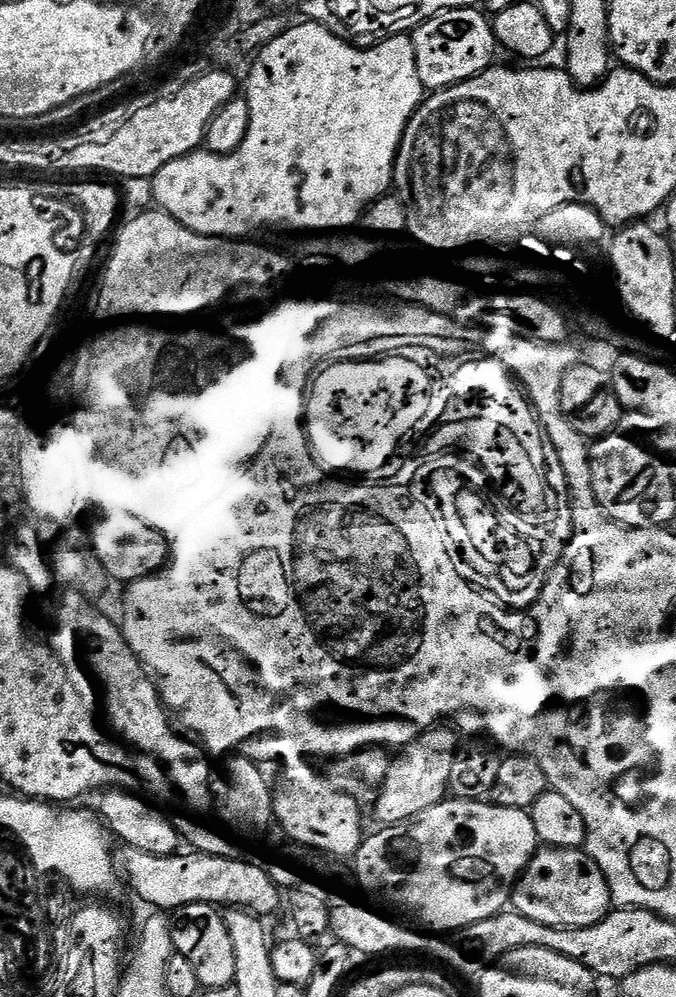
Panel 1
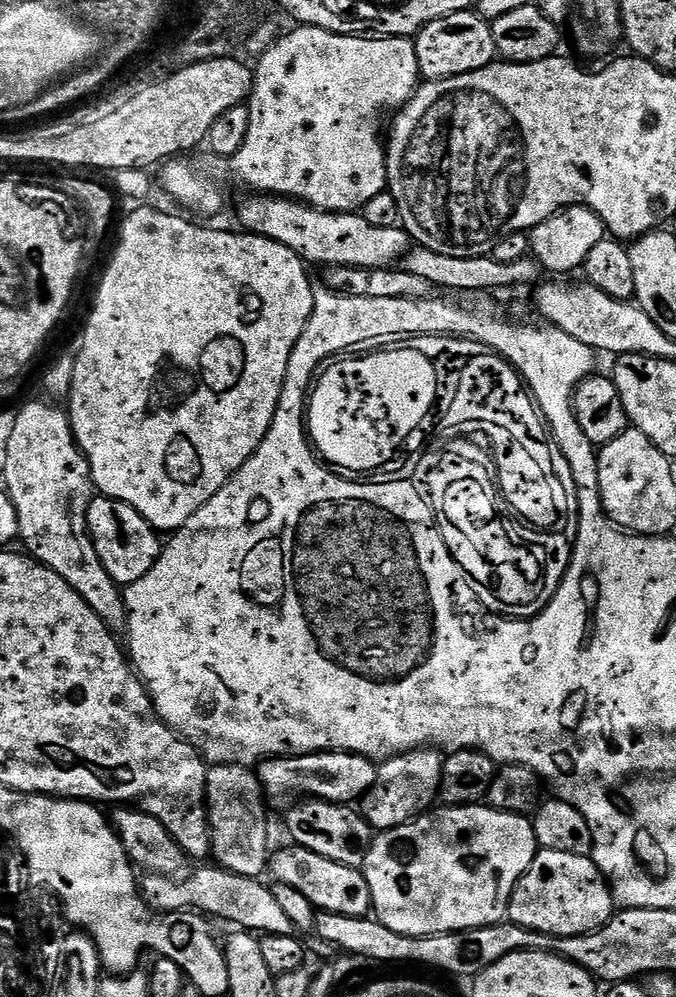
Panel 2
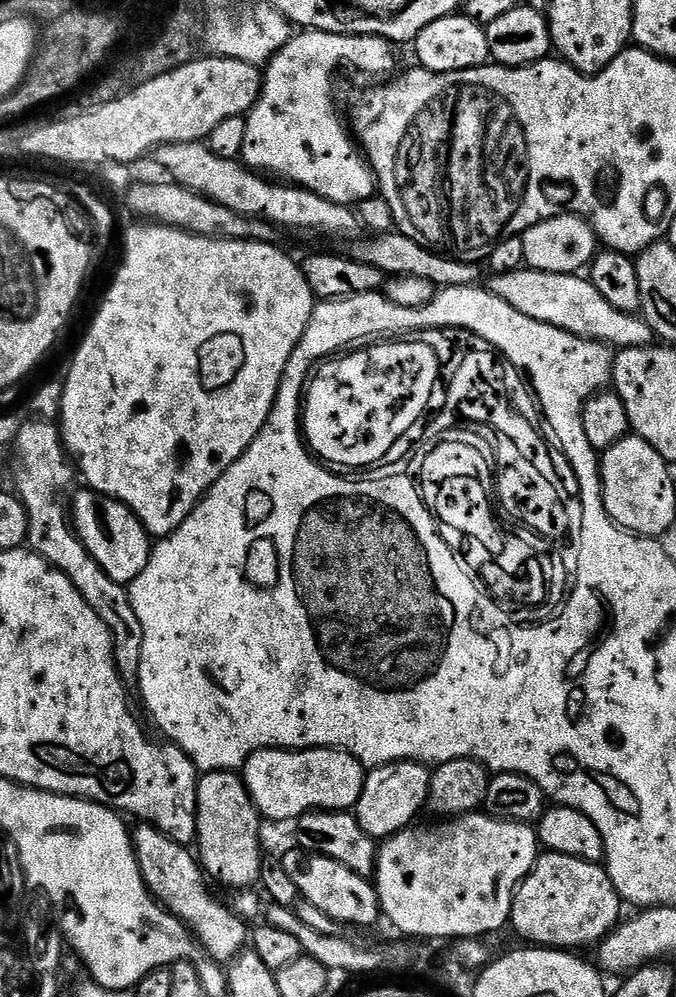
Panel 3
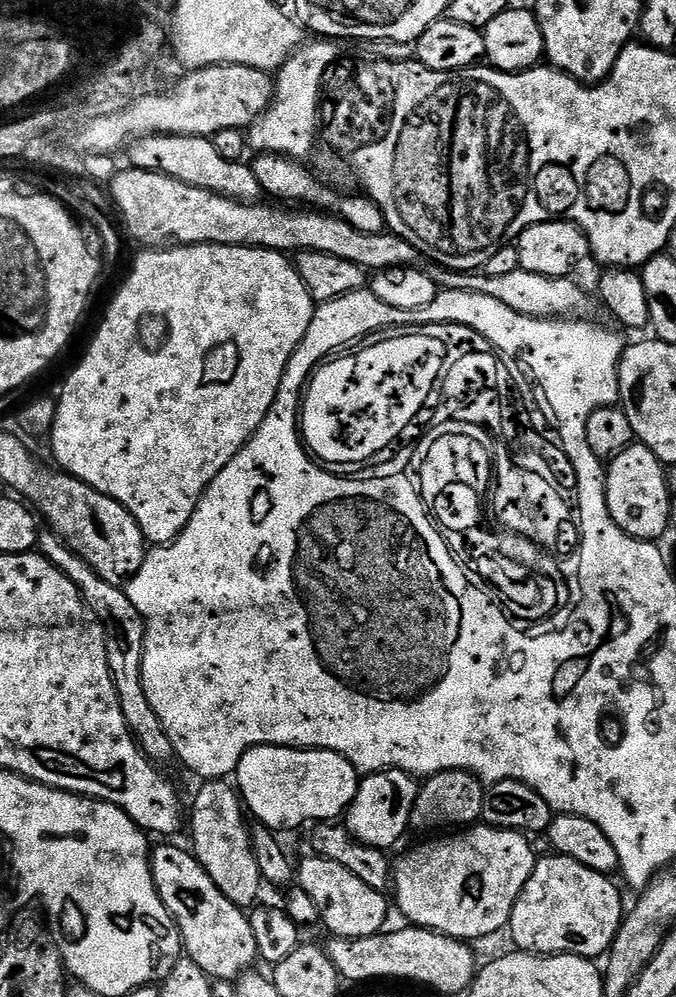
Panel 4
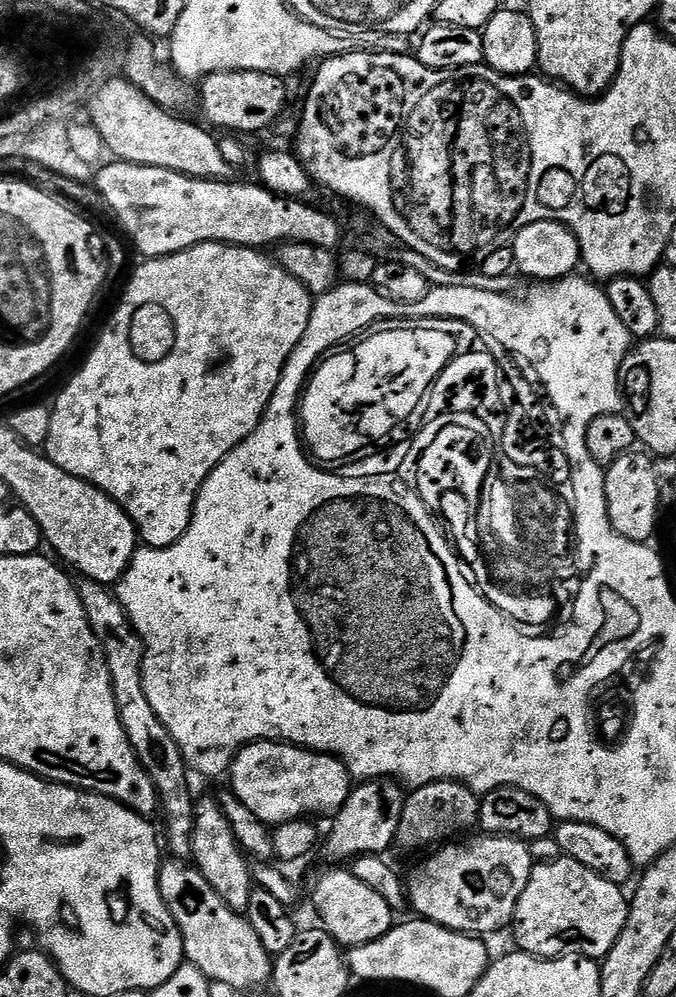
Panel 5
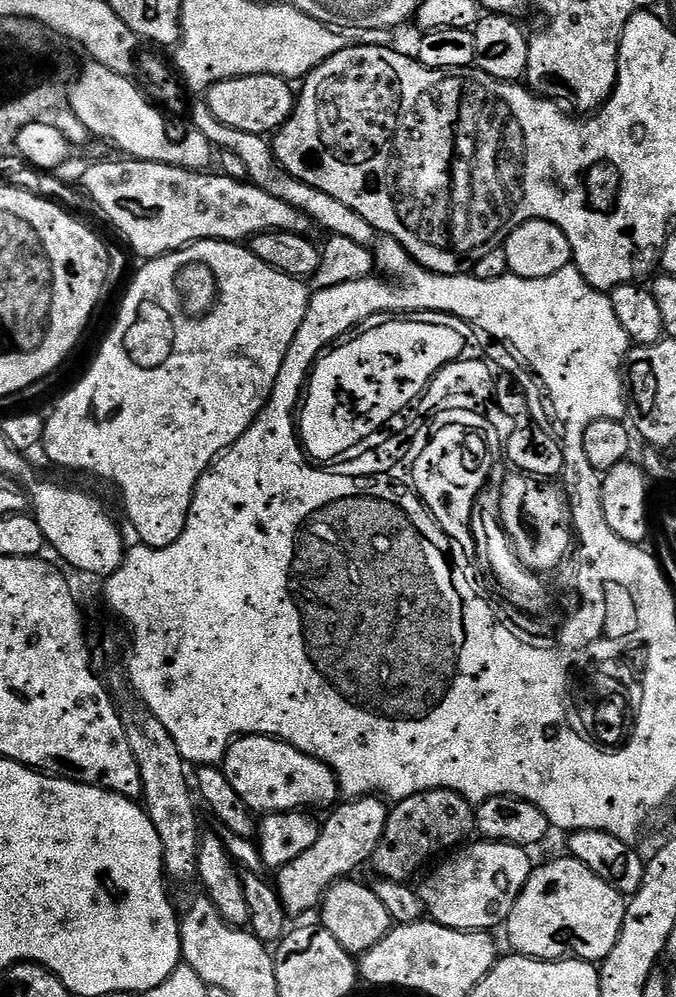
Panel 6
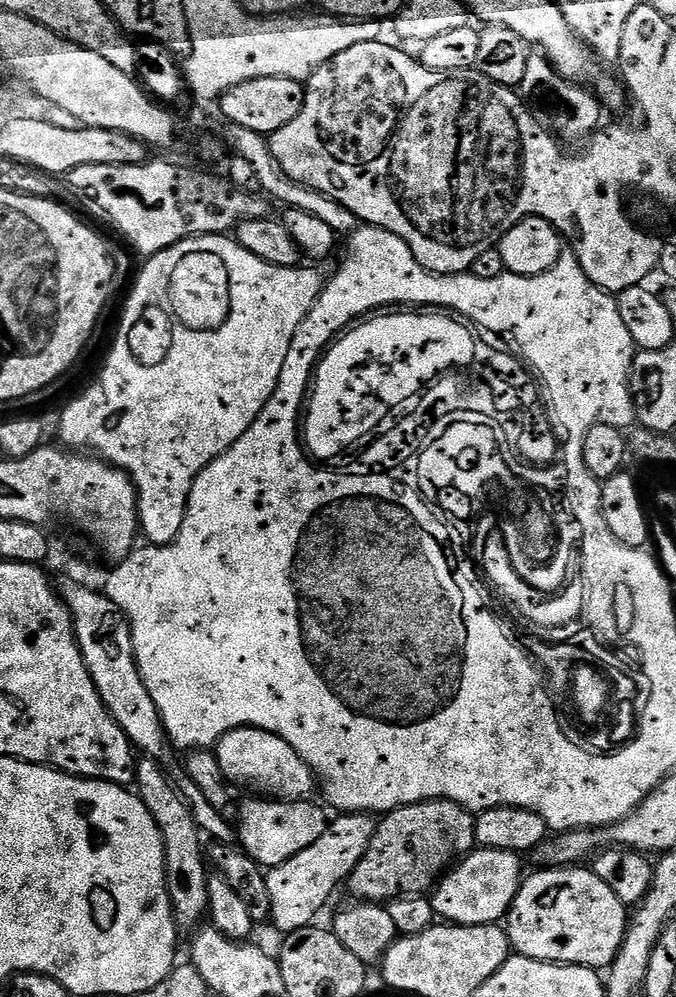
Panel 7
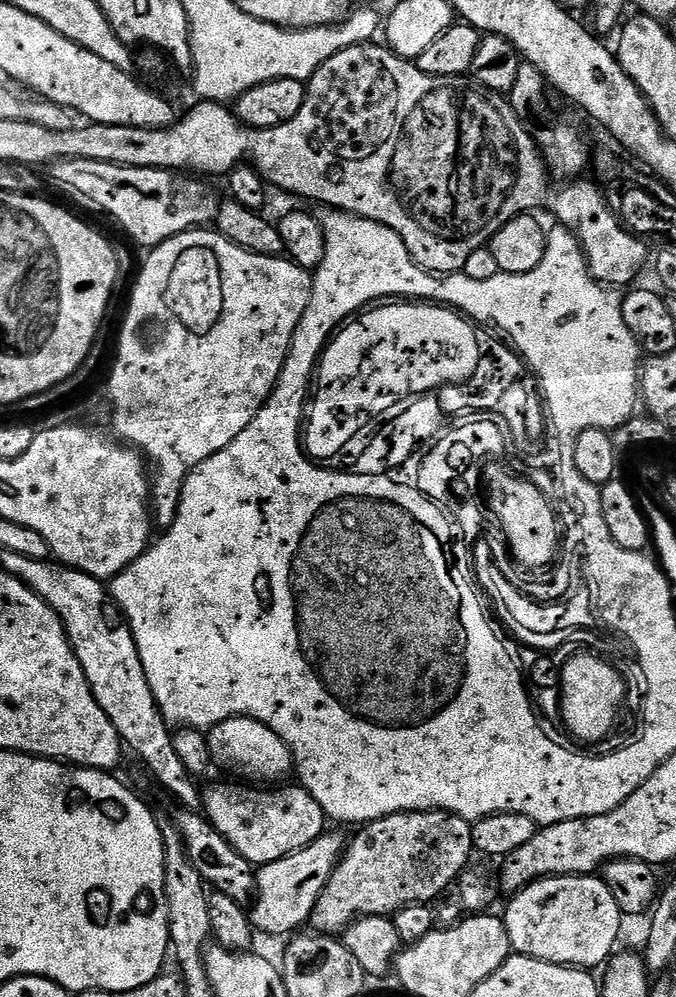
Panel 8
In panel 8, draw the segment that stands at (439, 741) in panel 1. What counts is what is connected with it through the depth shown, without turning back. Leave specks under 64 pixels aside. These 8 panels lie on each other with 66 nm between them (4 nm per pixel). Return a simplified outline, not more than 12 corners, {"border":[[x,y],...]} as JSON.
{"border":[[325,831],[256,873],[257,933],[291,937],[344,854]]}

